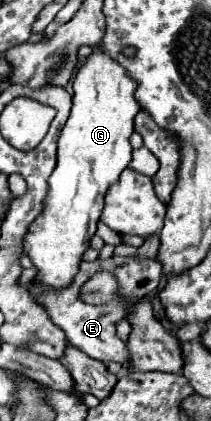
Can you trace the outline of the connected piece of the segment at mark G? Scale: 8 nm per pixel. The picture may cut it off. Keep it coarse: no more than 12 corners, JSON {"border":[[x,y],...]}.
{"border":[[100,46],[78,68],[46,208],[26,236],[64,288],[130,164],[136,82]]}

